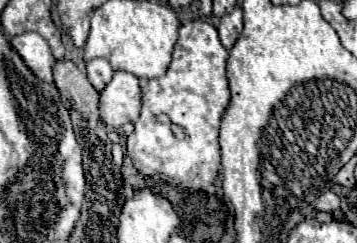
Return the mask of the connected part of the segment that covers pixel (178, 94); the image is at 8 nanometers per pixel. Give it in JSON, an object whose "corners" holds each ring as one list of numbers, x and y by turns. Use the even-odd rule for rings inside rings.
{"corners":[[193,20,179,28,179,40,167,74,153,80,141,80,143,106,133,134,127,136,127,154,143,176,155,176,167,184,185,190,203,190,219,172,221,146,219,122,229,104,225,60,229,52,217,36,217,28,207,20],[167,114,167,124,157,124,155,116],[171,124,183,126,185,136,175,138]]}

